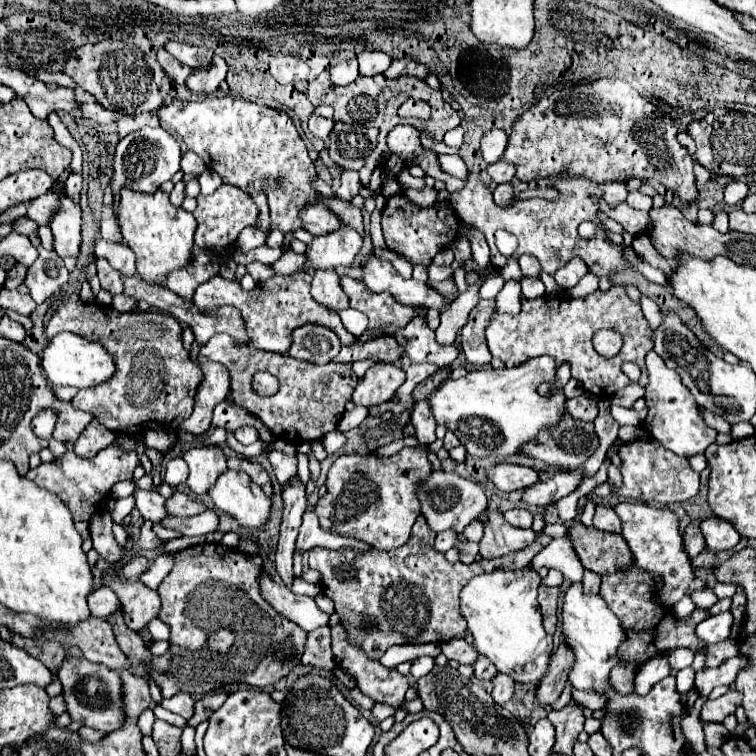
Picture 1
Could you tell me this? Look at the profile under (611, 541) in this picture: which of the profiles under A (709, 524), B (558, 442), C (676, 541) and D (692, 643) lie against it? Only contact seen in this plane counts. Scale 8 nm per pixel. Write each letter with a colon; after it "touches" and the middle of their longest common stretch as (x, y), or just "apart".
A: apart
B: apart
C: touches (628, 547)
D: touches (617, 570)

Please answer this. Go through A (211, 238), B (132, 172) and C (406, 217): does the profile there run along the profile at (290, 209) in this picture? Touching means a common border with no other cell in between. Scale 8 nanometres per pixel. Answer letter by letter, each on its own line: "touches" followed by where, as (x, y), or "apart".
A: touches (237, 186)
B: touches (173, 134)
C: apart

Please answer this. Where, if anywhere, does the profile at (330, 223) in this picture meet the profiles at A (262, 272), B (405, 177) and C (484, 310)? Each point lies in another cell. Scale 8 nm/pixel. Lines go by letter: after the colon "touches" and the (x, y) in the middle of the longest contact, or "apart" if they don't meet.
A: apart
B: apart
C: apart

